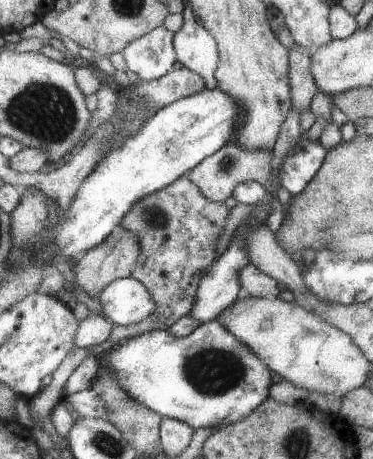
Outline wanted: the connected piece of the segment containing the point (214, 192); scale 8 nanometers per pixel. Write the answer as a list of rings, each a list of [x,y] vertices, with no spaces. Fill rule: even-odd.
[[[228,143],[224,148],[219,149],[217,153],[207,157],[196,168],[193,168],[189,172],[189,177],[192,178],[195,185],[199,186],[205,197],[209,197],[209,201],[227,201],[229,197],[234,195],[237,185],[241,185],[241,183],[255,181],[255,183],[267,187],[269,179],[273,175],[273,157],[275,157],[274,151],[263,151],[263,149],[249,151],[236,143]]]

